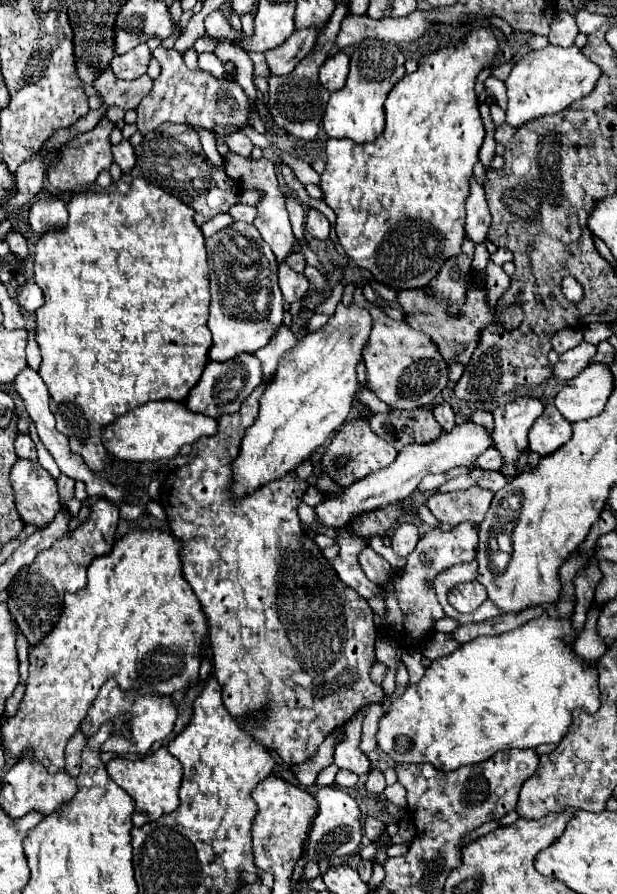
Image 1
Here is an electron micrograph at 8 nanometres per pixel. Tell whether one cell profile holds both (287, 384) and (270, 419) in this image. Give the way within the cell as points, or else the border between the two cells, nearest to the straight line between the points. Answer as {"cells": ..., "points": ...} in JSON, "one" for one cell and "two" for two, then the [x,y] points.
{"cells":"one","points":[[273,414]]}

